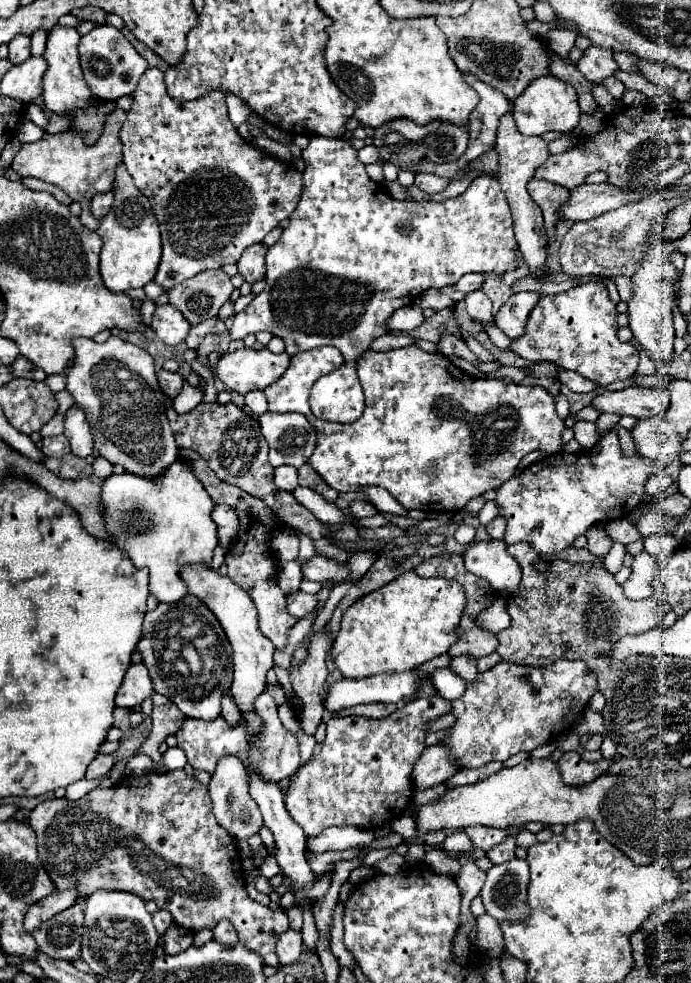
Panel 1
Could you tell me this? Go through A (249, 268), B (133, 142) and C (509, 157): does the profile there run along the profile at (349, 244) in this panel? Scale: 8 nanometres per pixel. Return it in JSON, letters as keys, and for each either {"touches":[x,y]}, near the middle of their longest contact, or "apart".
{"A":{"touches":[265,263]},"B":{"touches":[300,194]},"C":{"touches":[510,210]}}

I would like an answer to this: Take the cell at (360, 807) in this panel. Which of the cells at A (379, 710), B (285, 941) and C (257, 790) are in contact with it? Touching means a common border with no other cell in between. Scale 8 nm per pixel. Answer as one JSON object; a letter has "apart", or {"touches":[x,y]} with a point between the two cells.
{"A":{"touches":[363,716]},"B":"apart","C":{"touches":[293,818]}}

